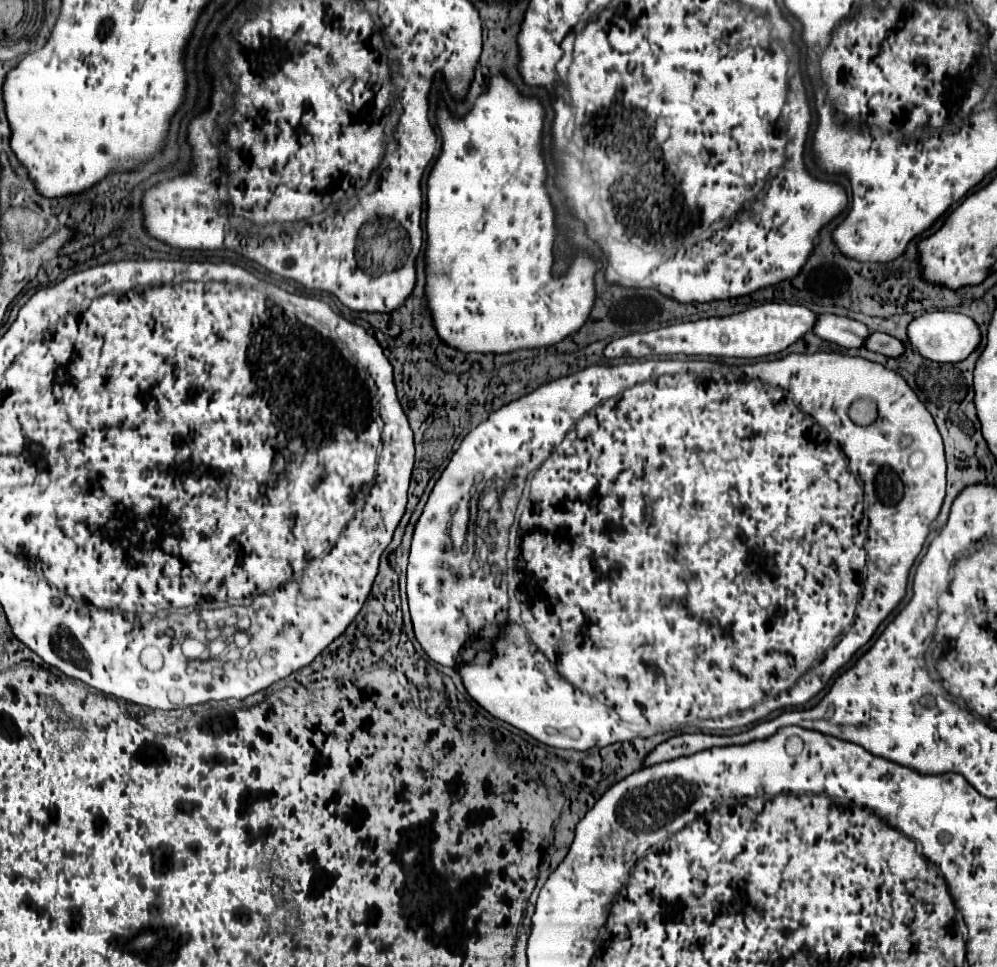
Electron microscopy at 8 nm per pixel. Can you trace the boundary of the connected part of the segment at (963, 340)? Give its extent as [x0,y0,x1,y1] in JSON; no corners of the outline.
[908,310,980,362]

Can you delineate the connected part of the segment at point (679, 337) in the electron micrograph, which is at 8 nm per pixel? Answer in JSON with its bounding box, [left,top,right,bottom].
[604,302,816,360]

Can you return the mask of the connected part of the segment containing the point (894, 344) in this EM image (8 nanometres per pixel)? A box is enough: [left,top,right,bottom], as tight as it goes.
[864,332,904,356]

